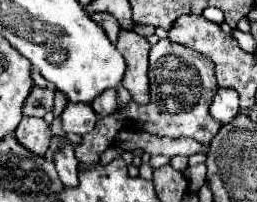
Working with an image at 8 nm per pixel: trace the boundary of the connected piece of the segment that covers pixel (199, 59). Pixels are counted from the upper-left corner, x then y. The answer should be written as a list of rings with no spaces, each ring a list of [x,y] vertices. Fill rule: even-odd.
[[[161,39],[151,47],[149,53],[149,103],[139,105],[129,101],[125,107],[119,107],[113,115],[101,117],[97,127],[81,139],[75,147],[75,157],[85,165],[97,165],[101,153],[115,145],[121,129],[137,125],[147,133],[157,133],[159,137],[193,137],[201,143],[211,143],[217,135],[221,123],[209,115],[209,103],[217,93],[217,77],[213,71],[213,61],[193,49],[177,45],[169,39]]]

